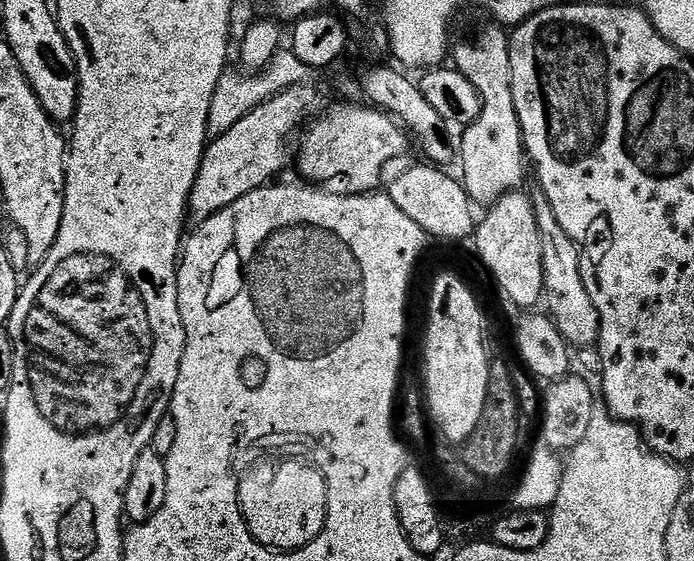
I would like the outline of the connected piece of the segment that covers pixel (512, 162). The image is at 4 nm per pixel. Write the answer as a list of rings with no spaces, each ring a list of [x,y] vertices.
[[[487,22],[488,24],[480,24],[477,28],[472,28],[469,30],[465,36],[460,36],[451,41],[450,44],[450,60],[454,65],[457,72],[461,72],[462,74],[466,74],[466,78],[470,82],[474,82],[474,90],[478,90],[478,94],[482,98],[482,110],[478,114],[478,118],[475,120],[470,127],[463,129],[462,136],[464,136],[464,141],[459,141],[458,144],[458,152],[462,157],[462,164],[464,160],[464,176],[462,175],[462,183],[464,188],[468,192],[468,198],[472,201],[473,205],[480,206],[480,204],[484,204],[483,206],[491,206],[497,200],[503,198],[508,192],[515,192],[517,190],[523,189],[524,184],[524,164],[526,168],[526,153],[524,150],[524,137],[520,135],[520,119],[518,118],[518,114],[516,113],[516,107],[514,106],[514,94],[512,93],[512,71],[510,70],[510,50],[508,49],[508,41],[510,39],[509,33],[505,31],[501,25],[495,22]]]

